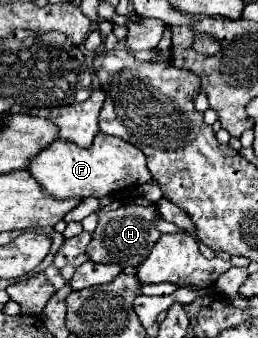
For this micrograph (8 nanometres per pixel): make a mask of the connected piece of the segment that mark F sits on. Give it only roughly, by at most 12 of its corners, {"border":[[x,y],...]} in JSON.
{"border":[[97,134],[53,142],[29,172],[55,198],[151,180],[143,152]]}

